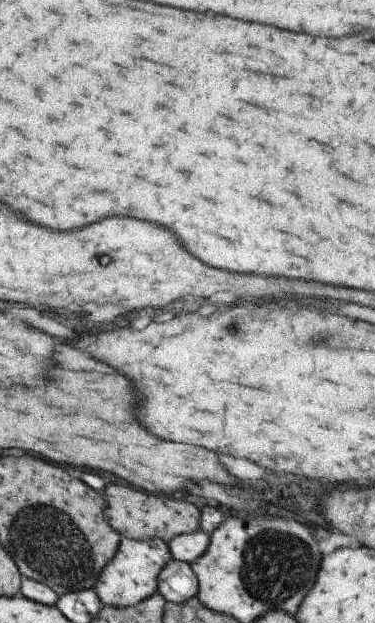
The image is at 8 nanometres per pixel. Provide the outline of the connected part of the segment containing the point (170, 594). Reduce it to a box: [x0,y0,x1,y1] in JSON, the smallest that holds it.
[156,558,198,604]

